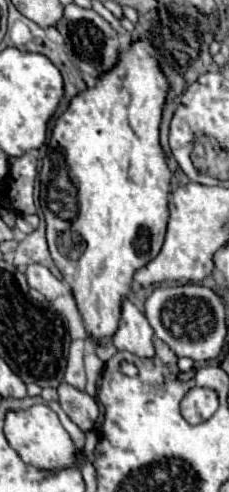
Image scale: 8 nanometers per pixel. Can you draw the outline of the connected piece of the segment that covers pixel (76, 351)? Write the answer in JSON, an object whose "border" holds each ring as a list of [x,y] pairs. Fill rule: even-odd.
{"border":[[[74,339],[68,353],[68,367],[66,367],[66,383],[74,385],[76,389],[84,389],[84,341]]]}

